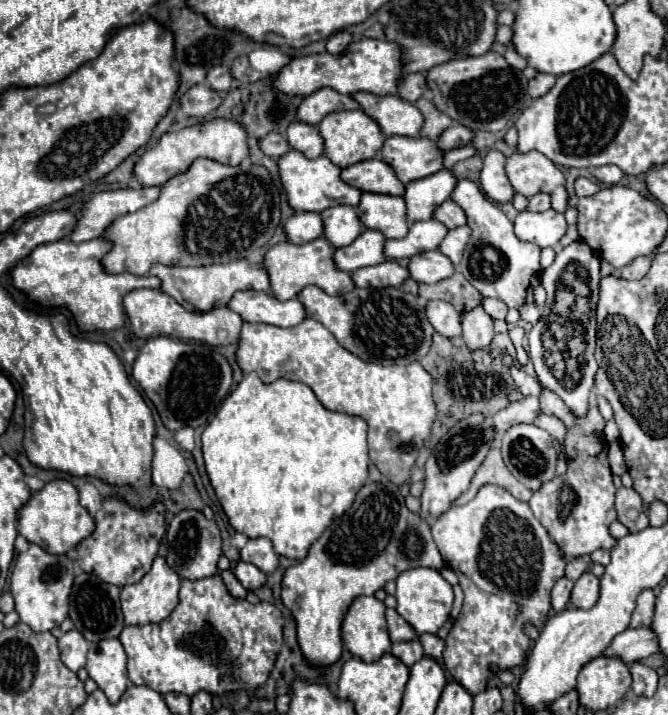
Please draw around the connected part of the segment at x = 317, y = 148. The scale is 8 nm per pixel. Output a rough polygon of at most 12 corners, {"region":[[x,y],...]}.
{"region":[[308,123],[288,127],[290,147],[310,159],[324,153],[324,139]]}

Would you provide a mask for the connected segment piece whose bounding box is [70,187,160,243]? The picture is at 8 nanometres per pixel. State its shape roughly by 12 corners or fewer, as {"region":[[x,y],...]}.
{"region":[[160,187],[94,195],[70,241],[98,239],[122,215],[150,205]]}

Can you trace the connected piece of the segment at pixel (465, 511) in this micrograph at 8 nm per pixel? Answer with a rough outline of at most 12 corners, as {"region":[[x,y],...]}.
{"region":[[498,485],[432,525],[464,607],[442,661],[468,693],[524,663],[566,561]]}

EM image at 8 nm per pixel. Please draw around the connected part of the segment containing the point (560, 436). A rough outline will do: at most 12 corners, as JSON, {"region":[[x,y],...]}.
{"region":[[540,413],[536,427],[548,431],[560,443],[560,457],[564,457],[564,421]]}

